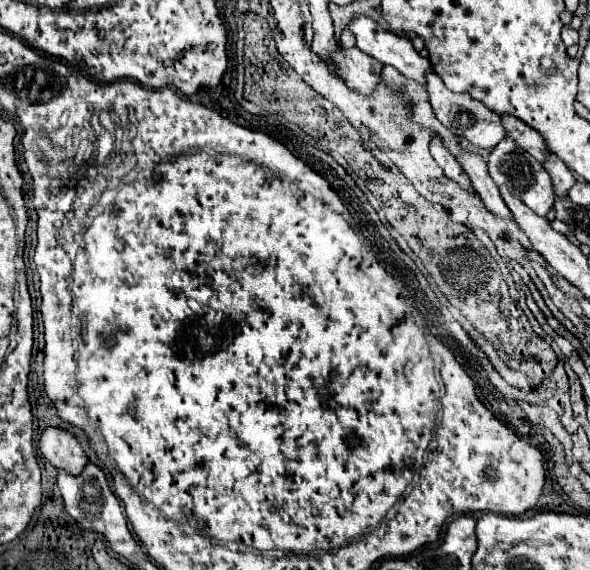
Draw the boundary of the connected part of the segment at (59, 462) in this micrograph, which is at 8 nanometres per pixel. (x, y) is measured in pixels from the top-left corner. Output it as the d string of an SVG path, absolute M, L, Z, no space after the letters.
M49 424L41 432L39 450L55 468L63 468L71 474L79 474L79 470L83 470L83 466L87 464L87 456L77 436L61 426Z

